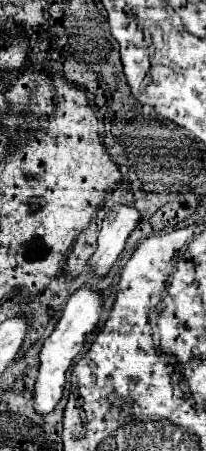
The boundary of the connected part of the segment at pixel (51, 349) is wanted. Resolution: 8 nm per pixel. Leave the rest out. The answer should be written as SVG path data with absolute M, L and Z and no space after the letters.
M89 285L81 287L77 293L73 293L63 307L63 313L53 329L53 333L45 339L41 353L39 353L39 373L35 379L35 389L33 389L33 407L39 415L47 415L55 409L59 399L63 397L63 387L65 387L65 373L71 367L73 359L81 353L83 345L91 337L99 315L103 311L103 301L105 297L101 293L95 293Z

